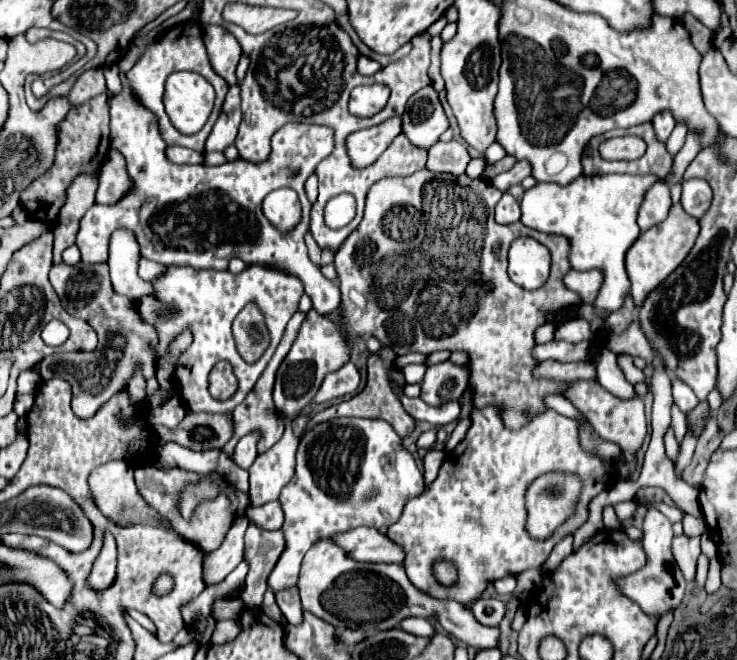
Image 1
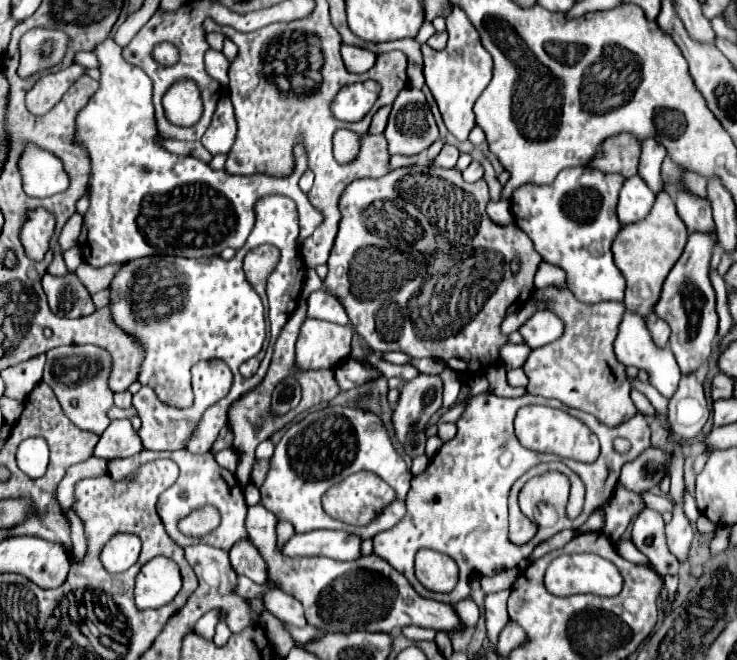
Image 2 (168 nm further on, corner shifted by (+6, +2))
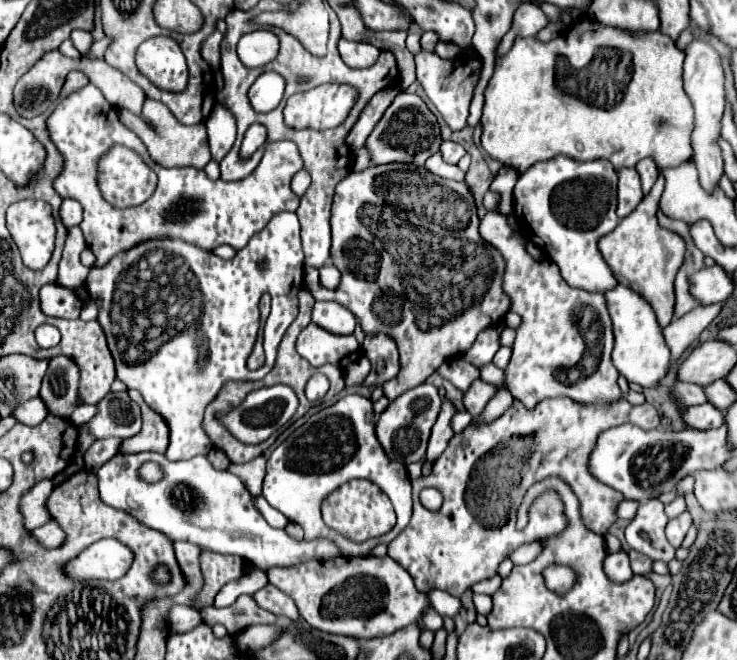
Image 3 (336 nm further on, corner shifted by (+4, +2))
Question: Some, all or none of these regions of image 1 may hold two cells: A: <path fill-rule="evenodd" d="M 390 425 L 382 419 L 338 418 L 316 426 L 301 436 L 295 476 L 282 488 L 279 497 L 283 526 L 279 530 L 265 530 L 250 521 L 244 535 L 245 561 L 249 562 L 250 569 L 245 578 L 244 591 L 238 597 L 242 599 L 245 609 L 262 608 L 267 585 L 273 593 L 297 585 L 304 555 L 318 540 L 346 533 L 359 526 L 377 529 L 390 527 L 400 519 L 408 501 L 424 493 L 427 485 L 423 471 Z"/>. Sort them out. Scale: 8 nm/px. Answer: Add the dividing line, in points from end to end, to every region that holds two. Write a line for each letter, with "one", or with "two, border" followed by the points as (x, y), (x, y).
A: two, border (281, 529), (282, 551), (269, 571), (266, 579), (267, 584)

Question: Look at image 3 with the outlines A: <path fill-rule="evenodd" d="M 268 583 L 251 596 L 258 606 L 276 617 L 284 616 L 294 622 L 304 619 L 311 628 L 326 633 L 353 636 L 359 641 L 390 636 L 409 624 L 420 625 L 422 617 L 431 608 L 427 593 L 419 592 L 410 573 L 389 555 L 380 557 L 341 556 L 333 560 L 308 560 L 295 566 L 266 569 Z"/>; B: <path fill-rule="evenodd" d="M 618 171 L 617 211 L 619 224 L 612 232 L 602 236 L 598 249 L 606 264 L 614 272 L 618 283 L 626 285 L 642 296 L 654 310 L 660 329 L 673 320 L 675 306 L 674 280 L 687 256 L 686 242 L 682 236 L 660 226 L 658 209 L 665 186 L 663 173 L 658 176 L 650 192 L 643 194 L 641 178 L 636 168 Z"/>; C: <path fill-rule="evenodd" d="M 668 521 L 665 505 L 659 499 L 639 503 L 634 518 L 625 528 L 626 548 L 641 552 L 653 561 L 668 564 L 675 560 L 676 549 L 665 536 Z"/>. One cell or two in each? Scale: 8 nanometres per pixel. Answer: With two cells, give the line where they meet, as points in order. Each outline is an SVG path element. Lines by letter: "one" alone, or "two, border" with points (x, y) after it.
A: two, border (268, 583), (275, 585), (289, 597), (297, 607), (301, 618)
B: two, border (645, 195), (629, 214), (620, 219)
C: one

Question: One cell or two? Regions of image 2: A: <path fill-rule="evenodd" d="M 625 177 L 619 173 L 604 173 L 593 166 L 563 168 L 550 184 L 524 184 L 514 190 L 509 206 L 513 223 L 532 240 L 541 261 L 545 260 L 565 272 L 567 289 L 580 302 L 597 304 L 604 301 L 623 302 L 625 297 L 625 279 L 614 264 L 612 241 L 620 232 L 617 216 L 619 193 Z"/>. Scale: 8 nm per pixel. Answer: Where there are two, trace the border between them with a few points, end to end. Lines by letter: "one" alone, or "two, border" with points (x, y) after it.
A: one

